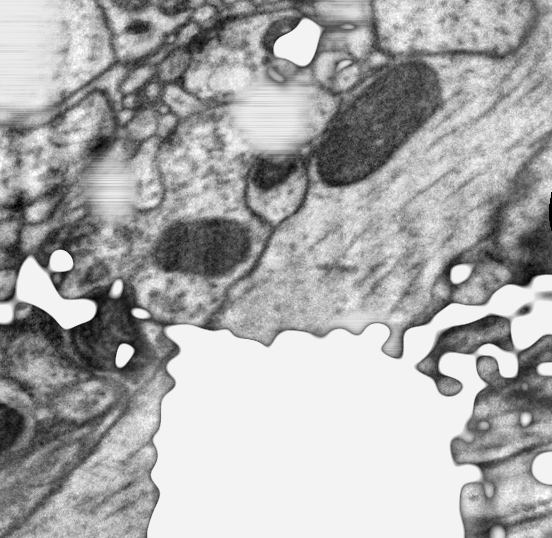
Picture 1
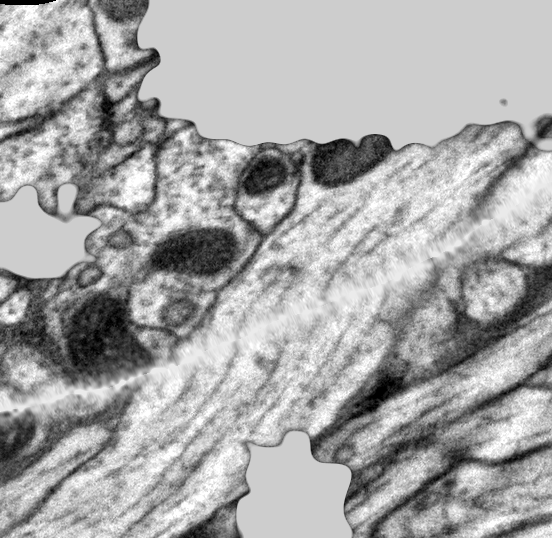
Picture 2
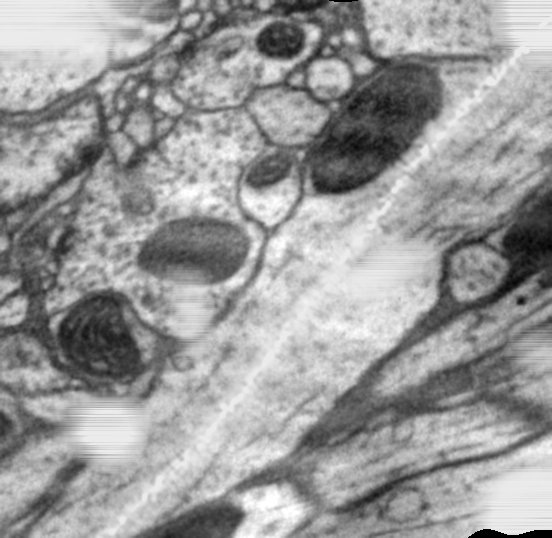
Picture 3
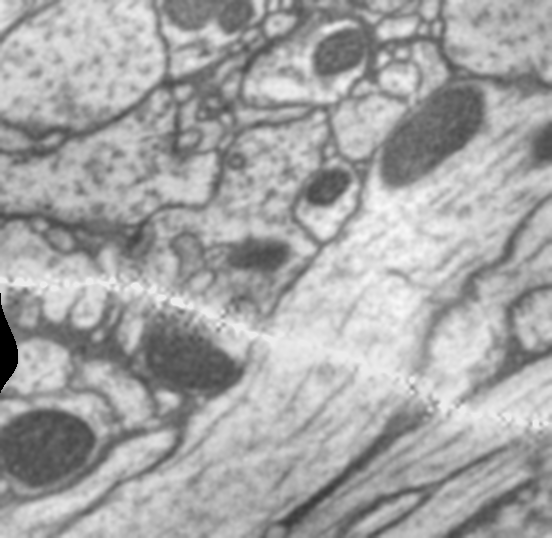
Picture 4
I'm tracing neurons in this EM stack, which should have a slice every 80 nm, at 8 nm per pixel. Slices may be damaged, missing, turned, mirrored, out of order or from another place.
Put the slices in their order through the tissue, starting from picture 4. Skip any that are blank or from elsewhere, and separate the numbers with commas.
4, 2, 1, 3

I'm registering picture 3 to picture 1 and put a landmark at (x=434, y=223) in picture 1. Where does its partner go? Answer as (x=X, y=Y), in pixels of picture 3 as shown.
(x=440, y=217)

